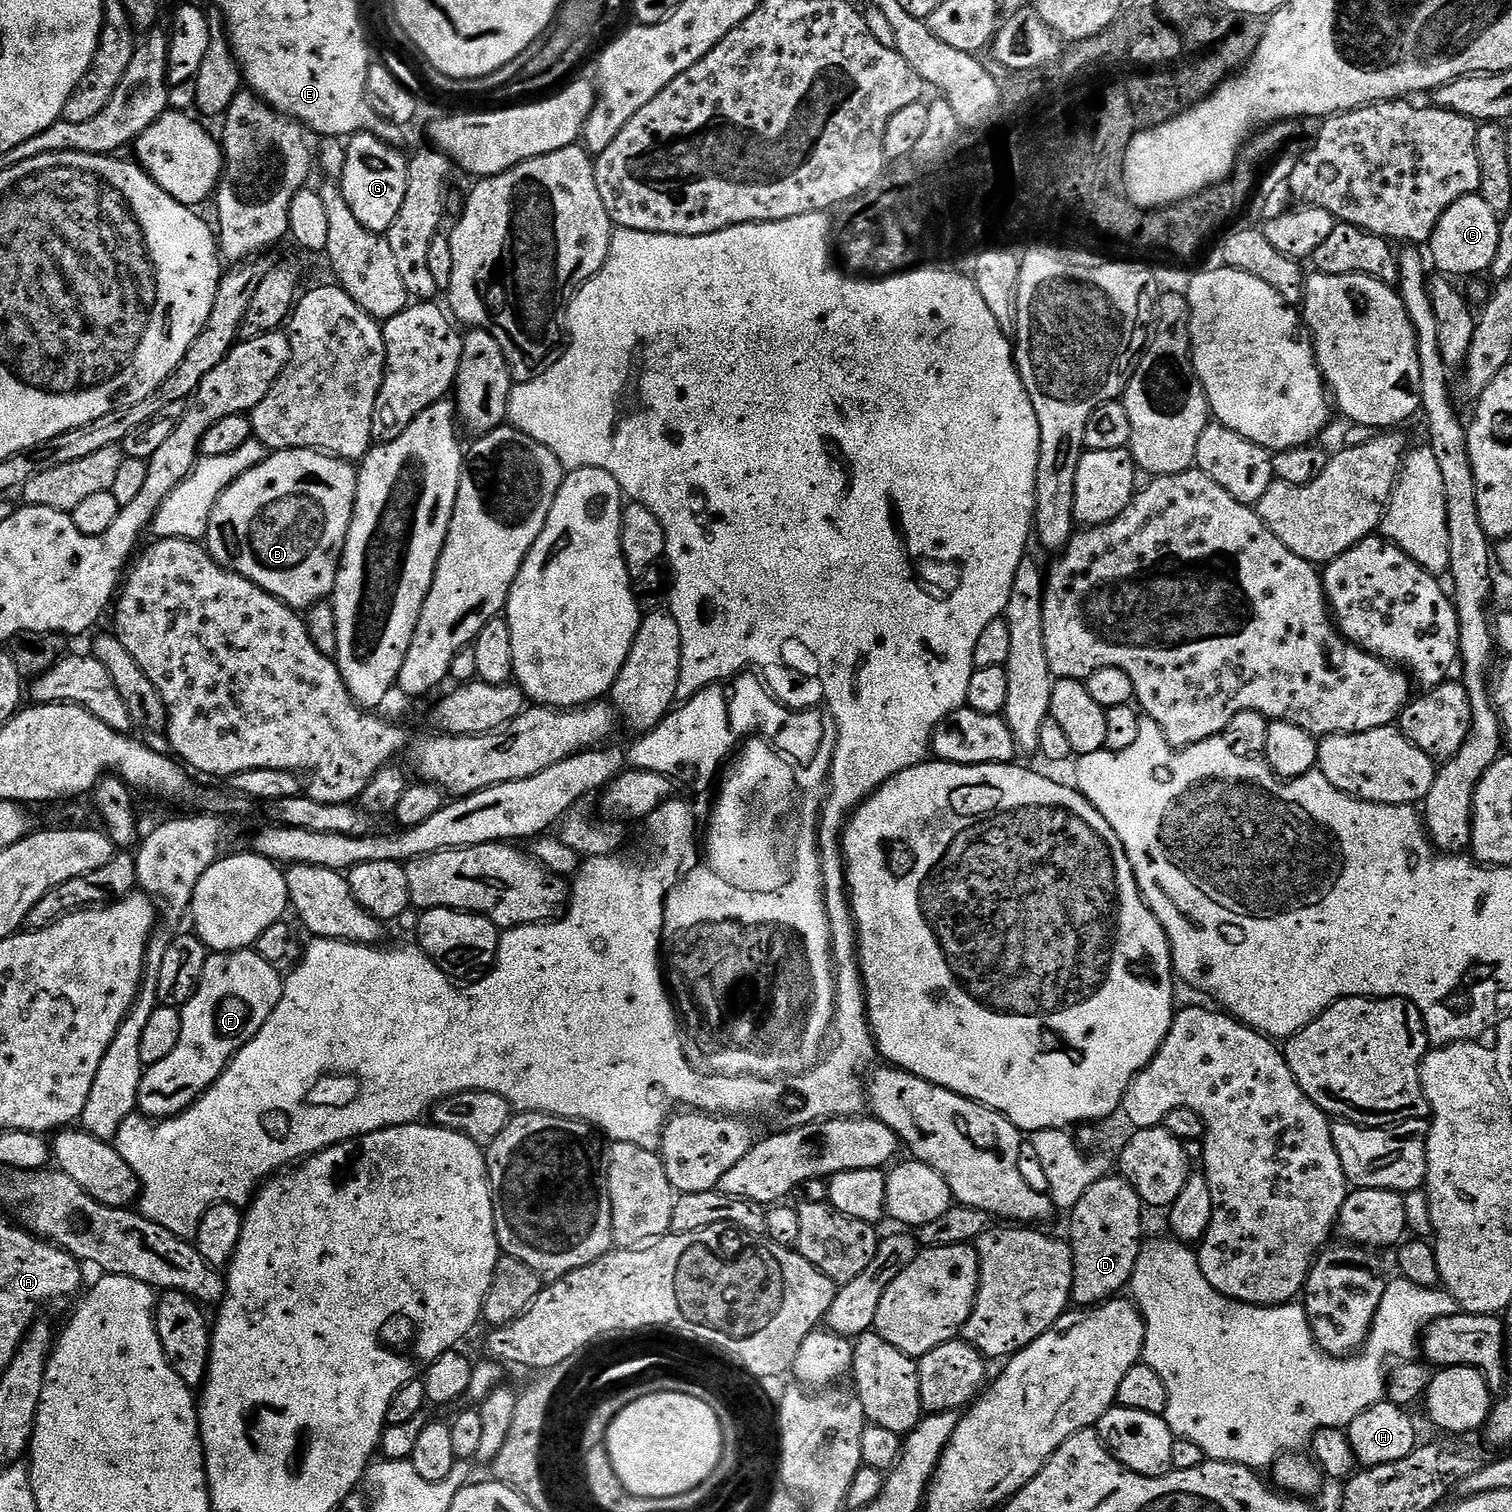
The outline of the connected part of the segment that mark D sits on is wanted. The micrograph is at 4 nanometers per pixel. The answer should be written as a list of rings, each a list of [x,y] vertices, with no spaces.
[[[1120,1174],[1102,1177],[1094,1186],[1090,1186],[1090,1190],[1086,1190],[1086,1194],[1082,1194],[1078,1206],[1071,1208],[1072,1294],[1070,1300],[1073,1305],[1091,1308],[1104,1303],[1105,1300],[1119,1297],[1123,1293],[1120,1291],[1123,1288],[1125,1291],[1131,1285],[1134,1266],[1138,1262],[1138,1254],[1146,1239],[1144,1212],[1146,1213],[1146,1205],[1136,1192],[1136,1188]]]

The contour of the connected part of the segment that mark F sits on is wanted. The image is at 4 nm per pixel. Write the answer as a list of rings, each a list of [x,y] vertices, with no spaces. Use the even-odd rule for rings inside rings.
[[[255,950],[212,952],[209,955],[196,993],[180,1009],[182,1038],[178,1038],[178,1046],[174,1046],[173,1052],[162,1058],[162,1062],[145,1067],[136,1103],[139,1115],[147,1116],[153,1122],[180,1115],[228,1069],[237,1050],[256,1037],[282,998],[284,980],[276,972],[279,972],[277,965],[266,962],[266,958],[262,958]]]

